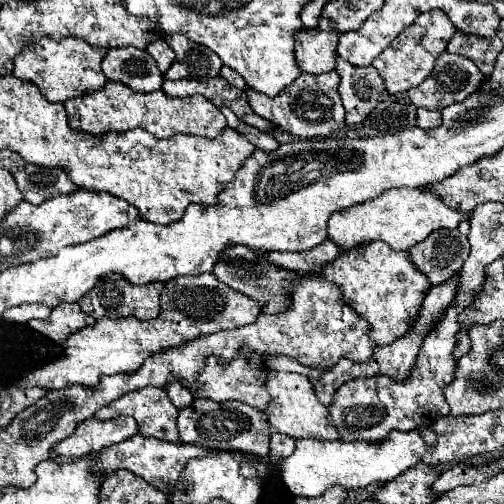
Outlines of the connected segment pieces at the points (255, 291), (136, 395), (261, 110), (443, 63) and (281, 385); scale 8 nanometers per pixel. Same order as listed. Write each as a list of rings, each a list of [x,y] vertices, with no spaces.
[[[232,246],[228,250],[224,250],[220,254],[220,264],[214,268],[214,276],[218,276],[220,282],[228,284],[234,290],[244,292],[246,296],[264,302],[266,306],[262,308],[264,314],[278,314],[284,312],[290,306],[290,296],[284,294],[288,290],[288,282],[294,280],[294,272],[288,270],[280,270],[276,266],[272,266],[270,262],[264,260],[262,252],[252,252],[246,246]]]
[[[142,388],[128,392],[112,404],[100,408],[94,418],[110,420],[118,416],[132,416],[140,426],[142,436],[154,436],[168,442],[178,442],[176,416],[178,408],[170,402],[164,388]]]
[[[326,72],[326,74],[300,74],[288,88],[284,88],[276,98],[262,96],[260,92],[254,92],[254,88],[246,88],[248,100],[252,110],[278,124],[278,128],[302,136],[302,138],[324,138],[332,132],[344,128],[344,108],[342,100],[338,96],[338,72]]]
[[[442,52],[442,56],[436,60],[434,72],[416,88],[408,90],[408,98],[414,102],[416,108],[426,108],[426,110],[442,110],[448,104],[462,102],[470,92],[476,92],[484,82],[484,74],[476,68],[476,64],[466,58],[458,56],[452,52]]]
[[[268,370],[266,376],[266,390],[270,392],[270,404],[266,408],[266,416],[270,426],[276,432],[302,438],[302,436],[316,436],[322,440],[338,440],[338,432],[328,422],[326,406],[322,406],[312,388],[312,380],[304,374],[290,374],[290,372],[276,372]]]

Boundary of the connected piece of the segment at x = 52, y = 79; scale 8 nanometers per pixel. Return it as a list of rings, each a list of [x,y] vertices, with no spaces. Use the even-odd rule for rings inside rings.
[[[40,38],[32,48],[24,48],[22,54],[14,60],[14,76],[22,80],[32,80],[40,92],[50,102],[66,102],[68,98],[76,98],[88,90],[98,90],[104,86],[106,76],[100,68],[100,62],[106,54],[106,48],[96,48],[86,44],[80,38],[62,38],[62,40],[50,40]]]

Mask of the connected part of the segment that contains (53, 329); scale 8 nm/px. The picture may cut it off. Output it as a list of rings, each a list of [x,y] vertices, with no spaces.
[[[60,304],[60,306],[52,308],[50,318],[44,318],[44,320],[34,318],[34,320],[28,320],[26,324],[32,330],[62,344],[64,340],[68,340],[68,336],[72,336],[80,328],[94,324],[94,318],[84,314],[78,304]]]

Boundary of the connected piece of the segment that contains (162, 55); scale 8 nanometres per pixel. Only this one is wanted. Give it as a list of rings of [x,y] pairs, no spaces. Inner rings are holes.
[[[164,38],[154,40],[146,50],[148,50],[148,54],[156,60],[156,64],[158,64],[158,68],[160,68],[162,72],[166,72],[166,70],[172,66],[172,62],[176,60],[174,50],[166,44],[166,40],[164,40]]]

